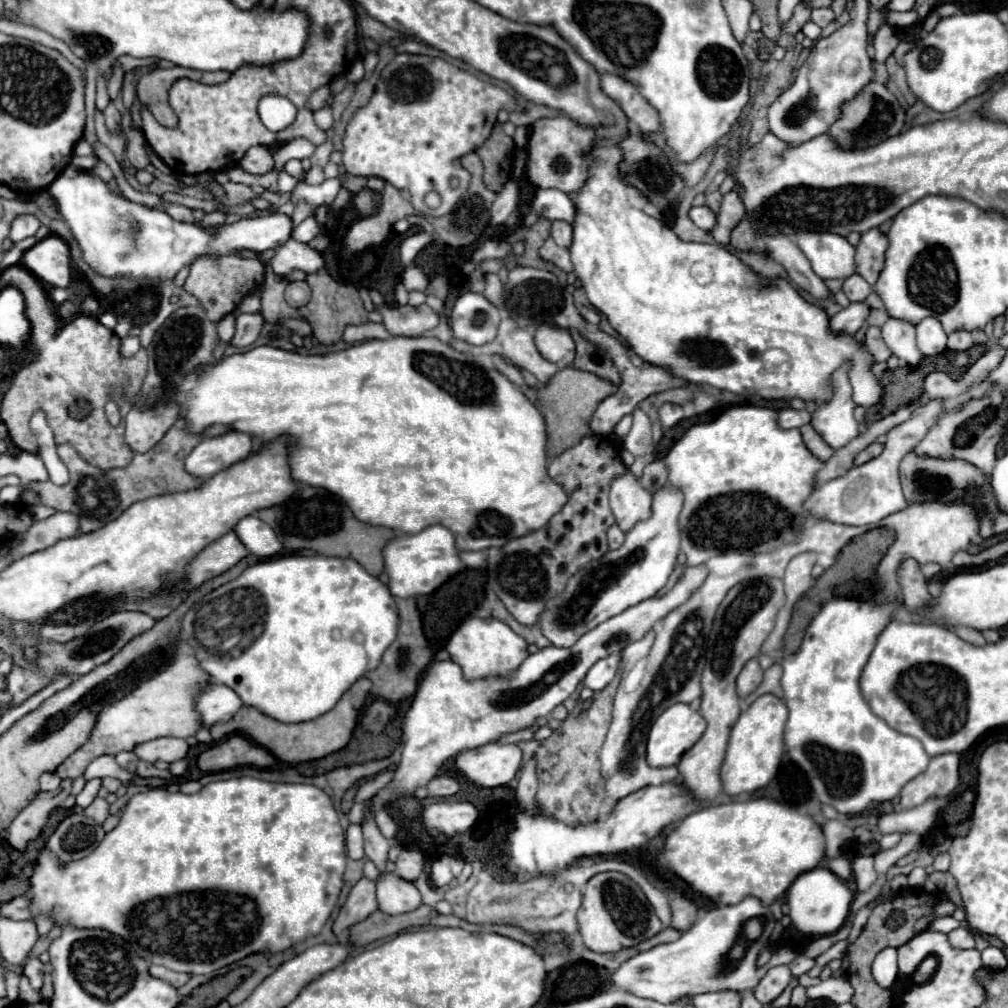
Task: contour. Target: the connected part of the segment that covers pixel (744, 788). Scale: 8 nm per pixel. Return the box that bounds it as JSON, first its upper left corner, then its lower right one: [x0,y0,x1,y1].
[721,695,787,797]

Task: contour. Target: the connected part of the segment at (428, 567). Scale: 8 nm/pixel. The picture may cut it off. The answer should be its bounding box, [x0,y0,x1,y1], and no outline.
[383,525,465,597]

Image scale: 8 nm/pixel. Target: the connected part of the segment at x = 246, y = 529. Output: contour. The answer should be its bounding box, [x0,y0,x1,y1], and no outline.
[233,515,283,559]

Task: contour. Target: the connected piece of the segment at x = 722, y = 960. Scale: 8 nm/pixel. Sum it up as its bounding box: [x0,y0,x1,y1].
[613,897,775,1003]

